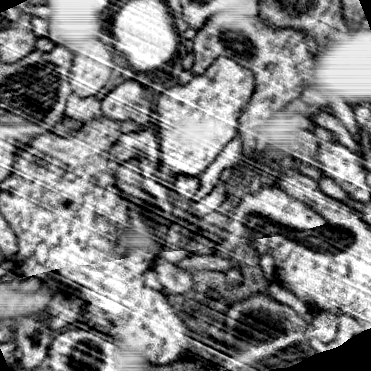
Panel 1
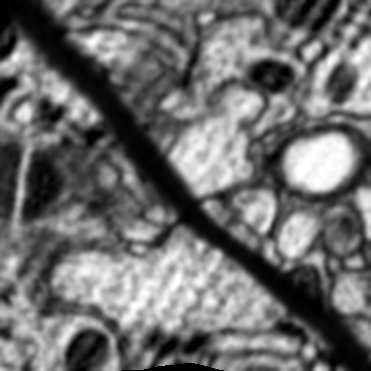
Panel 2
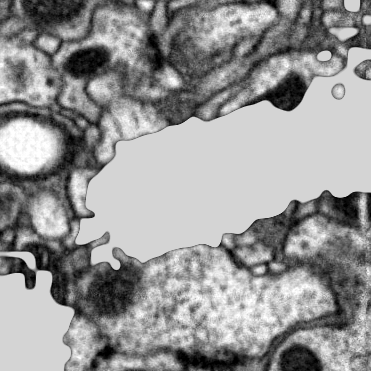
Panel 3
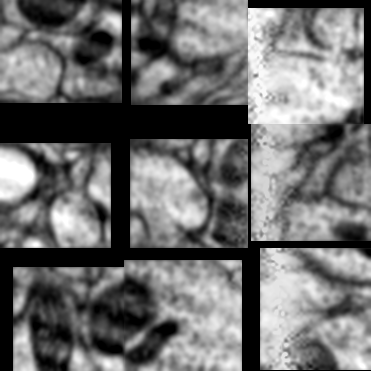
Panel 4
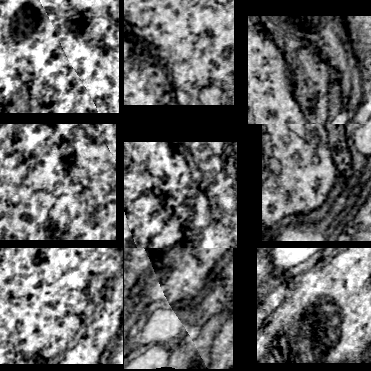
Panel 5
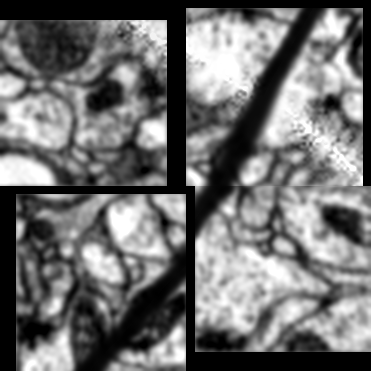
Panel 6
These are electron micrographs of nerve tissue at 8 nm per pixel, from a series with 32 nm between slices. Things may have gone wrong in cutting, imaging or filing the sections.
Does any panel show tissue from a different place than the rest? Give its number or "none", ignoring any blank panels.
5

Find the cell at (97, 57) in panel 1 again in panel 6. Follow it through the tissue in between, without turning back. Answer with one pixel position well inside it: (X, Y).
(101, 263)

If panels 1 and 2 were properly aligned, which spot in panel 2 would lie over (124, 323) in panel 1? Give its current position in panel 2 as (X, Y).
(107, 297)

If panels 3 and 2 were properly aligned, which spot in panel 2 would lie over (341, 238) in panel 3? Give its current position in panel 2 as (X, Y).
(39, 230)

